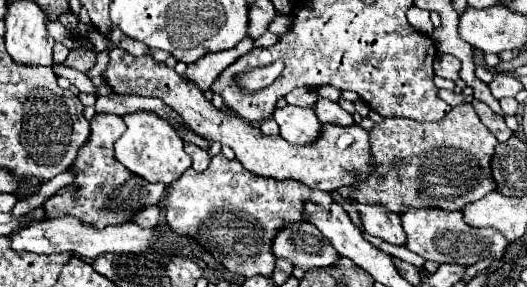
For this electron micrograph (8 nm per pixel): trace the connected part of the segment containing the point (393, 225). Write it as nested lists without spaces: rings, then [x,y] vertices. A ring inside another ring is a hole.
[[[339,187],[335,189],[335,193],[339,197],[343,197],[347,203],[351,203],[357,211],[359,211],[359,217],[361,217],[361,223],[363,223],[363,229],[369,233],[369,235],[375,235],[375,237],[381,237],[383,241],[387,243],[393,243],[393,245],[403,245],[405,237],[403,237],[403,229],[401,229],[401,221],[399,221],[399,215],[393,213],[393,211],[387,211],[385,205],[367,205],[367,203],[359,203],[353,199],[353,191],[355,187]]]

